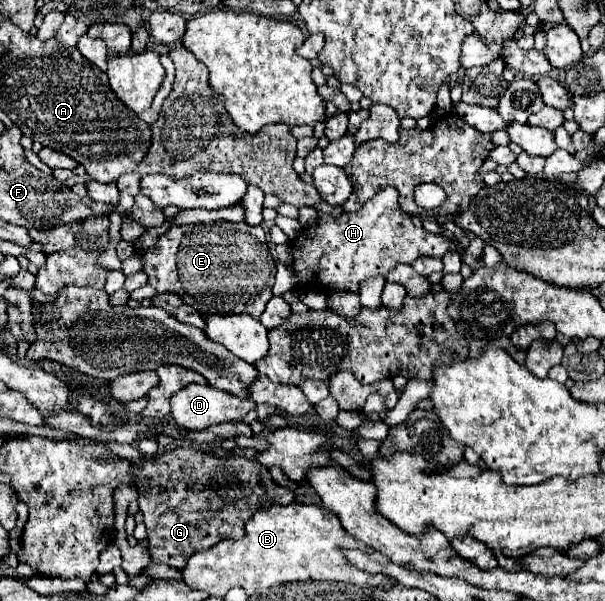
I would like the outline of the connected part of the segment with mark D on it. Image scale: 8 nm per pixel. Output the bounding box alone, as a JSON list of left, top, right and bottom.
[171,385,257,431]

